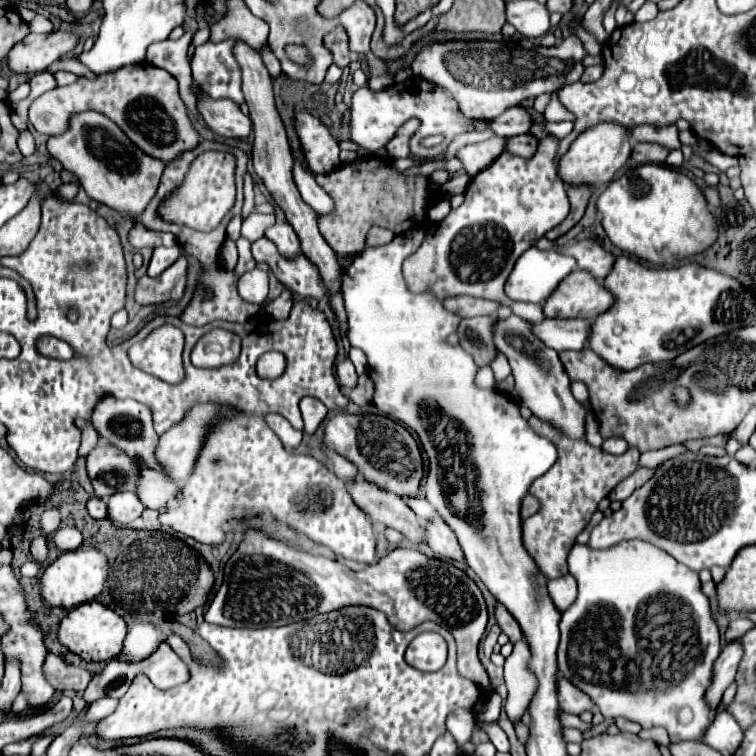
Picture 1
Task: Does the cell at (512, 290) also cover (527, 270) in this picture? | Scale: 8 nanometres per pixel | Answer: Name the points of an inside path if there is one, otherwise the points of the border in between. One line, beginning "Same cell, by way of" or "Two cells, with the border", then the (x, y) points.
Same cell, by way of (521, 289)

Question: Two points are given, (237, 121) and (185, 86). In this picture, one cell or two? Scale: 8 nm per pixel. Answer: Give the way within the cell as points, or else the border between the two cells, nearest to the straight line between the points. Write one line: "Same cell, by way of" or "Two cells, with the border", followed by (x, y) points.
Two cells, with the border (194, 85), (193, 92), (196, 96), (198, 111), (201, 113), (202, 119), (206, 122), (207, 128)

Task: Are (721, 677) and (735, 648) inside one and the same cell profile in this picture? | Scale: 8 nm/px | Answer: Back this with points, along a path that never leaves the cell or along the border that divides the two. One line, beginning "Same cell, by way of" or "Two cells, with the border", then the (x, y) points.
Same cell, by way of (726, 663)

